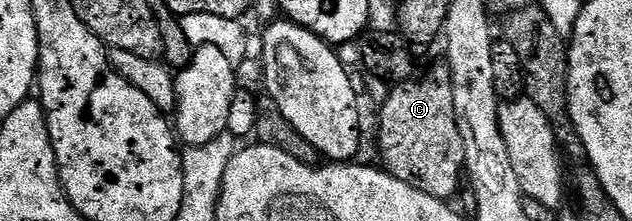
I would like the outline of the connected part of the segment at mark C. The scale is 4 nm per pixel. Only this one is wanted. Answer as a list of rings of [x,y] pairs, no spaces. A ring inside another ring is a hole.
[[[435,66],[423,79],[401,82],[379,110],[382,169],[434,198],[451,200],[465,170],[465,144],[453,106],[451,67]],[[420,81],[420,82],[419,82]]]

